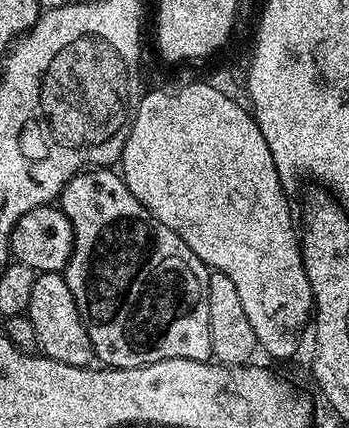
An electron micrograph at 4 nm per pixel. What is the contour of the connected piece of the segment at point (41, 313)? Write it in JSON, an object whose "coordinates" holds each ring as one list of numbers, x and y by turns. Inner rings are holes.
{"coordinates":[[60,272,38,274,26,314,31,319,38,348,44,356,65,365,81,368,86,368,94,362,93,348,87,337,86,327,75,307,74,296,71,295,70,288]]}

